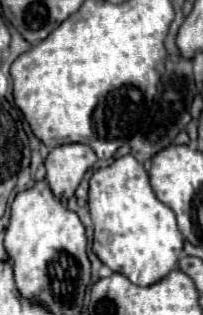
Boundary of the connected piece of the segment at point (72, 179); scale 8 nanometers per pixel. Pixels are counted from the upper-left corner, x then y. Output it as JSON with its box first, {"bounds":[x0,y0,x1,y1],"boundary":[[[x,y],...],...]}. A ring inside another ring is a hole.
{"bounds":[45,143,95,201],"boundary":[[[71,143],[51,149],[45,159],[45,181],[53,195],[61,201],[69,201],[75,195],[75,189],[79,187],[85,171],[93,167],[95,161],[95,151],[87,145]]]}

